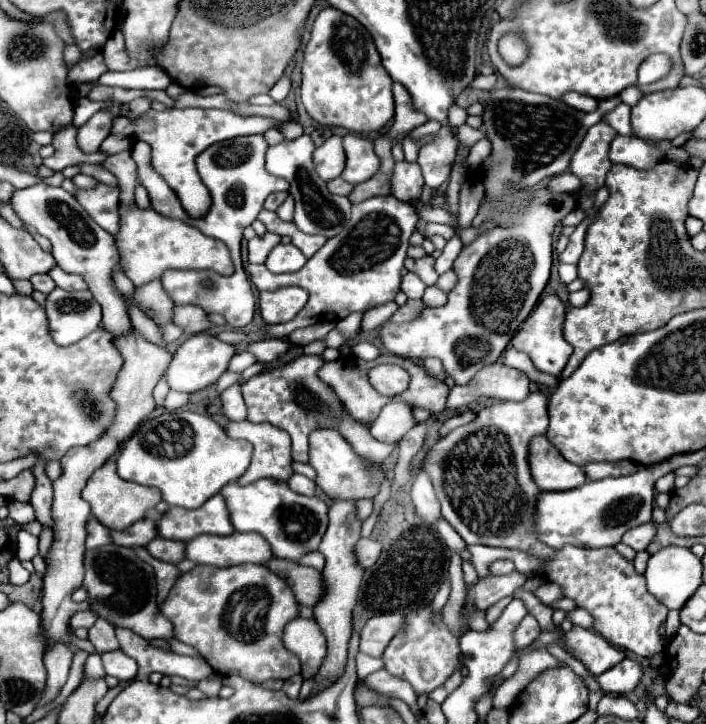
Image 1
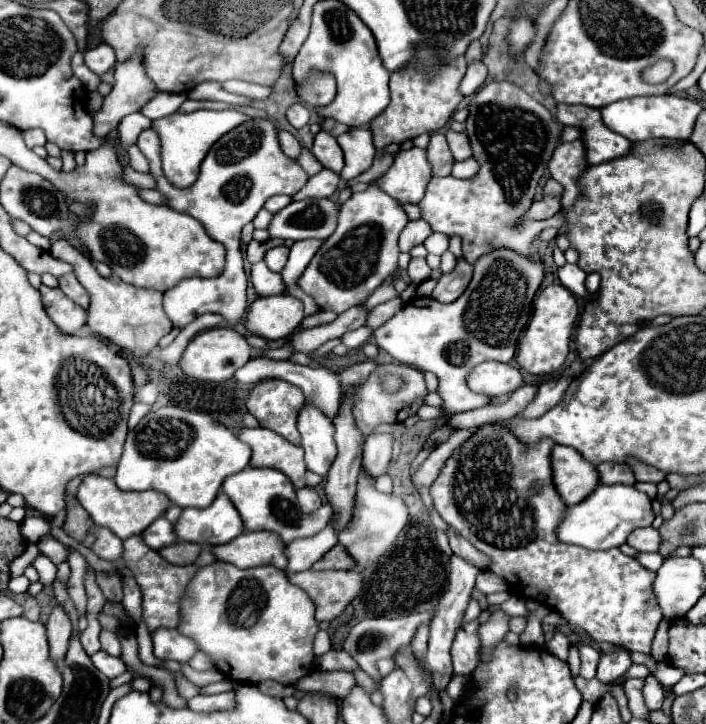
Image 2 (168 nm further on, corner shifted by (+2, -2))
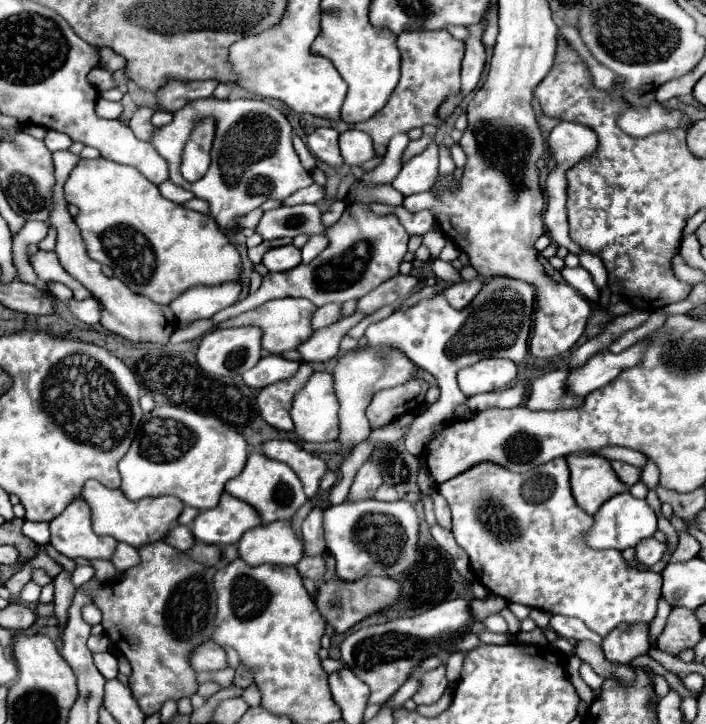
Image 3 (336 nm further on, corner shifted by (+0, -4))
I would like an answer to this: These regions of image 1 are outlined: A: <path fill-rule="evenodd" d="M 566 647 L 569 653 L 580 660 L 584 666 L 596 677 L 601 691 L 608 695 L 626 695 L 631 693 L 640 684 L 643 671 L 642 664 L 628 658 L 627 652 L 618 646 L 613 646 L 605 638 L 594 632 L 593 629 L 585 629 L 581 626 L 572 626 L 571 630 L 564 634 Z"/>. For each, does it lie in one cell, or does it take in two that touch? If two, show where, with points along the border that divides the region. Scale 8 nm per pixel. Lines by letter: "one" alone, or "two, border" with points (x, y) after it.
A: two, border (626, 656), (611, 666), (596, 677)

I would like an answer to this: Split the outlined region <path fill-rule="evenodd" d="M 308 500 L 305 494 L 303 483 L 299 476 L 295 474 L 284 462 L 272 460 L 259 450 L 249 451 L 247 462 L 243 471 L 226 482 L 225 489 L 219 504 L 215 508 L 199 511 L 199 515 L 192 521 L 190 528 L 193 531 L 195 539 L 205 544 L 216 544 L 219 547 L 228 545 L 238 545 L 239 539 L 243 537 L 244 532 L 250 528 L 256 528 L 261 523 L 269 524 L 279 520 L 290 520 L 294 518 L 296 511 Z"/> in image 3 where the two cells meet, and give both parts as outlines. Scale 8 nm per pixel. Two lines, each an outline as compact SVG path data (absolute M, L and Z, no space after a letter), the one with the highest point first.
M259 450L249 451L243 471L226 482L224 491L255 508L263 524L293 519L296 511L308 500L303 483L295 471L284 462L272 460Z
M224 491L219 504L215 508L199 511L190 528L196 540L223 548L238 545L244 532L261 523L260 514L255 508Z

